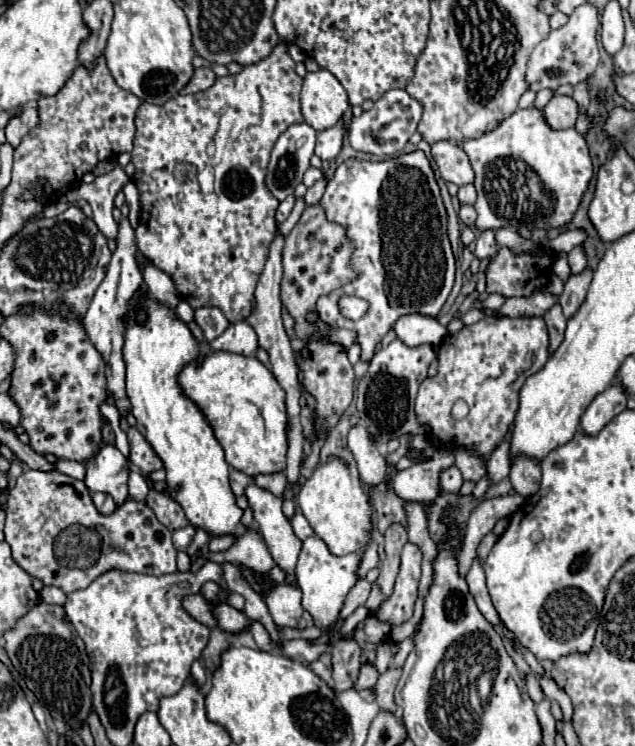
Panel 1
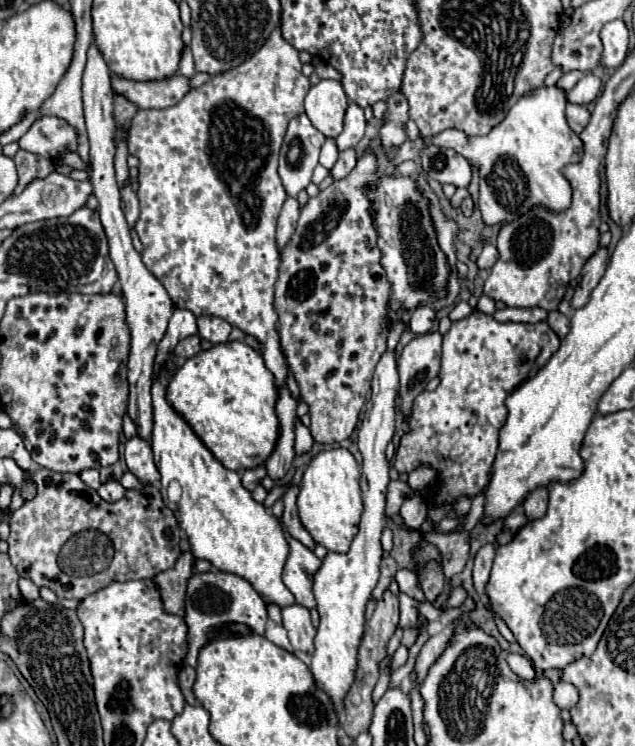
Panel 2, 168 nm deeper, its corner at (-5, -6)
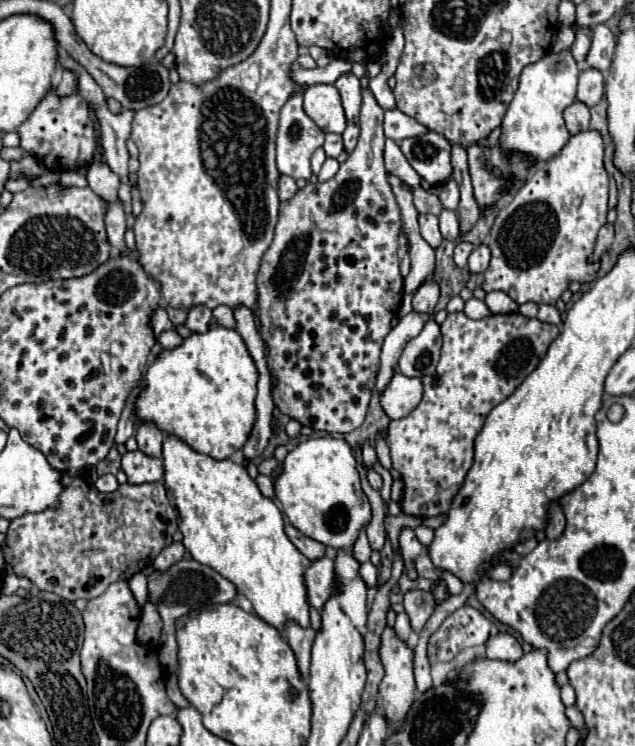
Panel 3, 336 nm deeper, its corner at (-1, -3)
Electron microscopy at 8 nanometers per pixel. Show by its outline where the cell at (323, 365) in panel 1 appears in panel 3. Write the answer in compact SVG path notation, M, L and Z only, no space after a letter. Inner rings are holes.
M363 90L363 104L361 104L361 116L359 116L361 134L359 134L359 142L357 142L355 150L341 164L339 172L331 180L327 180L325 184L307 184L305 188L301 188L295 194L295 198L281 204L273 244L265 252L259 274L257 274L257 290L259 290L257 306L259 306L259 318L261 318L261 336L263 336L263 342L269 348L267 364L271 368L271 374L273 374L275 382L277 382L277 386L273 390L273 402L283 414L293 416L303 426L309 426L317 432L347 434L347 432L351 432L351 430L355 430L363 424L365 414L367 414L367 406L369 406L369 400L371 400L371 392L375 388L375 370L379 366L381 344L383 344L383 338L391 330L391 320L397 316L401 296L403 296L403 278L401 278L401 272L399 272L399 256L397 256L399 234L401 234L403 222L401 222L401 212L399 212L399 206L397 206L395 196L391 192L391 186L387 184L387 170L385 170L385 164L383 164L383 148L385 148L383 114L385 112L375 102L371 90Z

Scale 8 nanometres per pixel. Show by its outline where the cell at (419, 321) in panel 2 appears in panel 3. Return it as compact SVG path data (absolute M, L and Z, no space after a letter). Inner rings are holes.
M425 282L413 296L413 310L419 314L429 314L435 310L439 300L439 286L435 282Z

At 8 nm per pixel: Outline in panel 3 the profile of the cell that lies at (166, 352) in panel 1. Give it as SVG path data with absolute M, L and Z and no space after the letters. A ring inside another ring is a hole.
M167 434L163 440L163 468L165 468L165 490L171 506L177 510L179 530L183 534L183 546L191 556L217 570L223 578L231 580L239 594L247 596L261 620L279 630L283 622L295 620L299 626L309 626L309 606L307 590L303 590L303 570L307 568L307 558L291 544L283 530L283 514L273 500L265 498L257 484L249 478L247 468L235 464L233 460L213 460L211 456L195 452L175 434Z

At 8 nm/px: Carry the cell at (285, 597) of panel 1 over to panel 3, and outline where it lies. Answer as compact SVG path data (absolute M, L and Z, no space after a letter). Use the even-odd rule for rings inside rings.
M289 620L285 624L285 628L281 630L281 636L287 640L287 644L291 646L291 650L295 652L301 676L307 680L309 662L311 662L311 644L313 644L313 638L315 638L315 630L311 626L303 628L297 622Z

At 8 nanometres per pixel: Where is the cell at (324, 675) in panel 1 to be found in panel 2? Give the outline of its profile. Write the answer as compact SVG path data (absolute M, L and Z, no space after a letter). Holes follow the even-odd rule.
M207 571L207 573L195 573L185 591L185 615L187 623L187 655L185 663L195 667L199 649L207 643L209 631L217 629L223 623L245 623L251 631L263 635L265 633L265 621L267 621L267 609L263 599L255 593L255 589L241 577L221 571Z

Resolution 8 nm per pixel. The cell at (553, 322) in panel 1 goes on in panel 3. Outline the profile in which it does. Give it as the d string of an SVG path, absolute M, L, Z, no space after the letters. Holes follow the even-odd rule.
M527 304L527 306L521 306L519 312L525 312L527 316L533 316L533 318L537 318L541 322L549 322L549 324L555 324L555 326L561 324L561 314L551 304Z

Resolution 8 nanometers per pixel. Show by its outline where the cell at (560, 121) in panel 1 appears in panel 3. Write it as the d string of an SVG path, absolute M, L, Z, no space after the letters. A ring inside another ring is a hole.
M575 100L571 106L567 106L563 112L563 118L571 134L579 134L589 128L589 108L583 102Z

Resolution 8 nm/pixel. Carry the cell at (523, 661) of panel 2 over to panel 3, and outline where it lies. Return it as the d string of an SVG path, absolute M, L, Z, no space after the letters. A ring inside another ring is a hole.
M495 634L487 640L487 658L517 662L523 656L521 644L509 634Z

